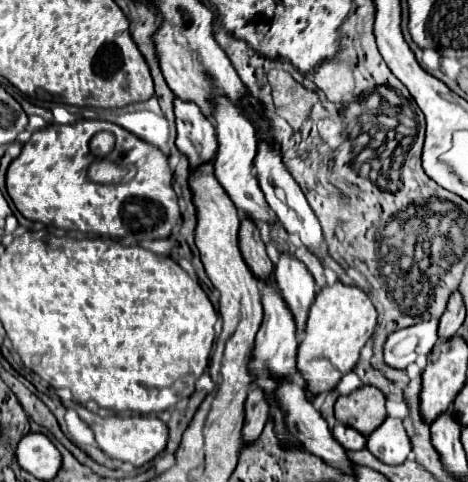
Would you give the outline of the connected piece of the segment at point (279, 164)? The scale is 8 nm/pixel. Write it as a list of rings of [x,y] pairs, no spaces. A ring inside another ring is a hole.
[[[271,136],[271,140],[261,140],[261,142],[259,142],[259,150],[257,150],[257,156],[255,156],[253,166],[255,166],[257,182],[259,182],[259,186],[261,186],[263,194],[265,194],[265,200],[267,200],[269,208],[277,214],[279,222],[283,224],[283,228],[285,228],[289,234],[297,234],[299,240],[309,248],[309,252],[313,252],[313,254],[319,258],[319,262],[323,264],[323,268],[331,268],[331,270],[337,274],[339,282],[343,282],[343,284],[347,284],[347,286],[359,286],[359,284],[343,270],[343,266],[327,252],[327,248],[323,248],[321,224],[319,224],[317,216],[313,214],[313,210],[311,210],[311,206],[309,206],[305,194],[301,192],[299,184],[291,178],[287,166],[283,164],[281,146],[277,144],[277,140],[273,140],[273,136]]]

